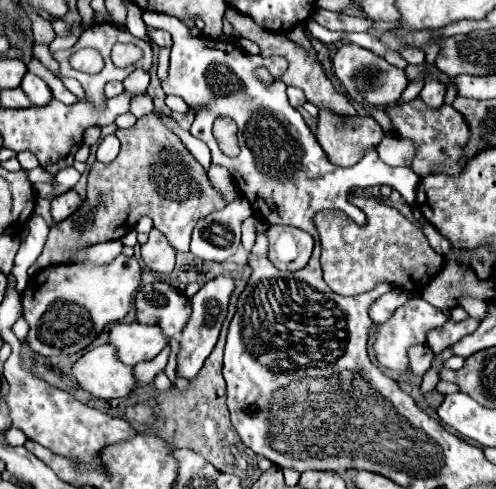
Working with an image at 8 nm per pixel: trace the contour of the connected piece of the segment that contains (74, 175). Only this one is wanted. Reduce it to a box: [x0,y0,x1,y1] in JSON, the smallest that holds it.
[54,167,80,195]

